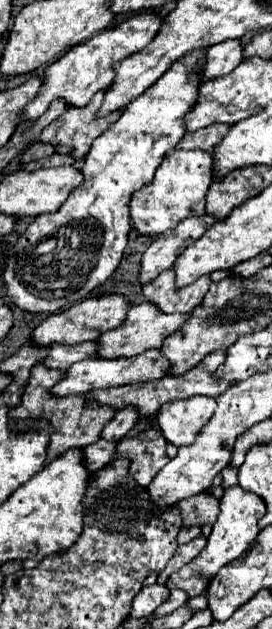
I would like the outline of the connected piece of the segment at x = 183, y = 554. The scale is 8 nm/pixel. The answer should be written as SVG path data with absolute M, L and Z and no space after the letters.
M197 536L197 538L193 538L189 544L183 544L183 546L179 546L177 548L177 552L175 552L175 556L167 562L167 566L165 566L165 570L159 574L159 578L157 578L157 582L159 584L165 584L167 580L169 580L169 574L173 574L173 572L177 572L177 570L181 570L183 566L187 566L199 552L201 552L201 548L205 546L205 538L203 536Z

